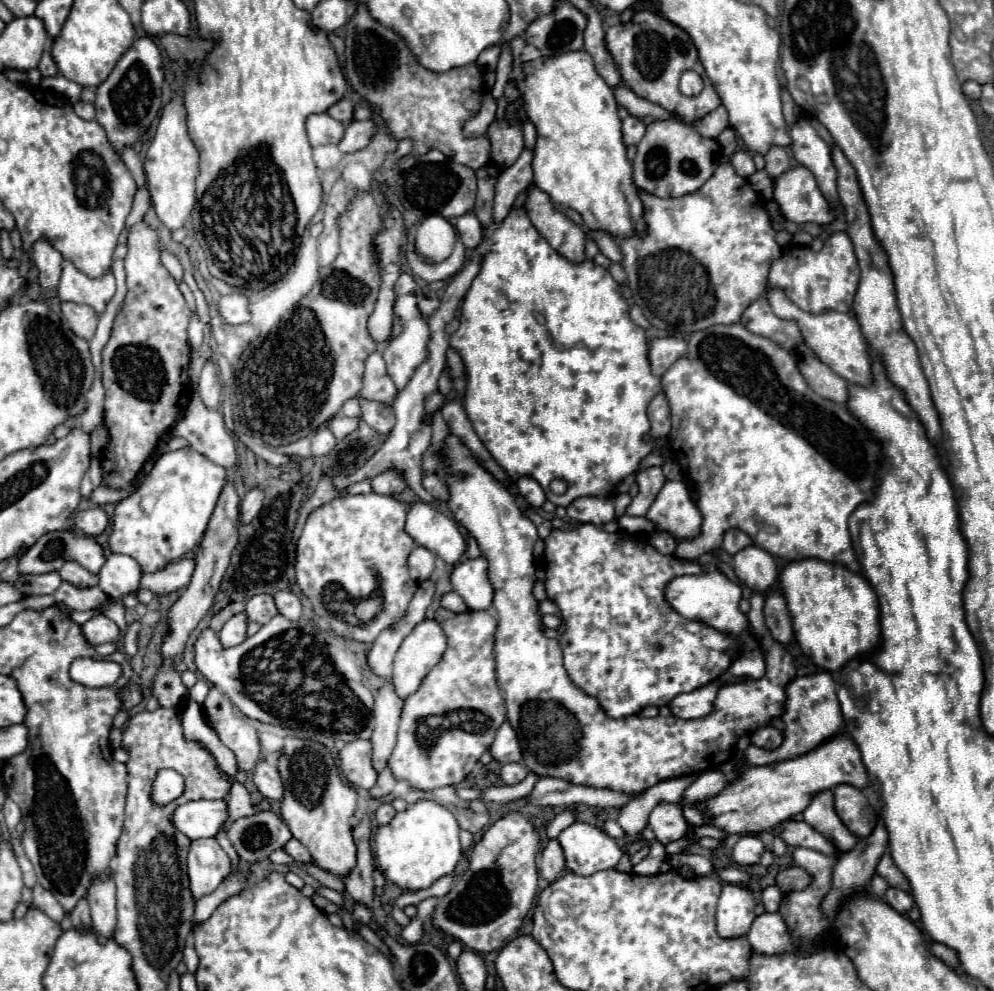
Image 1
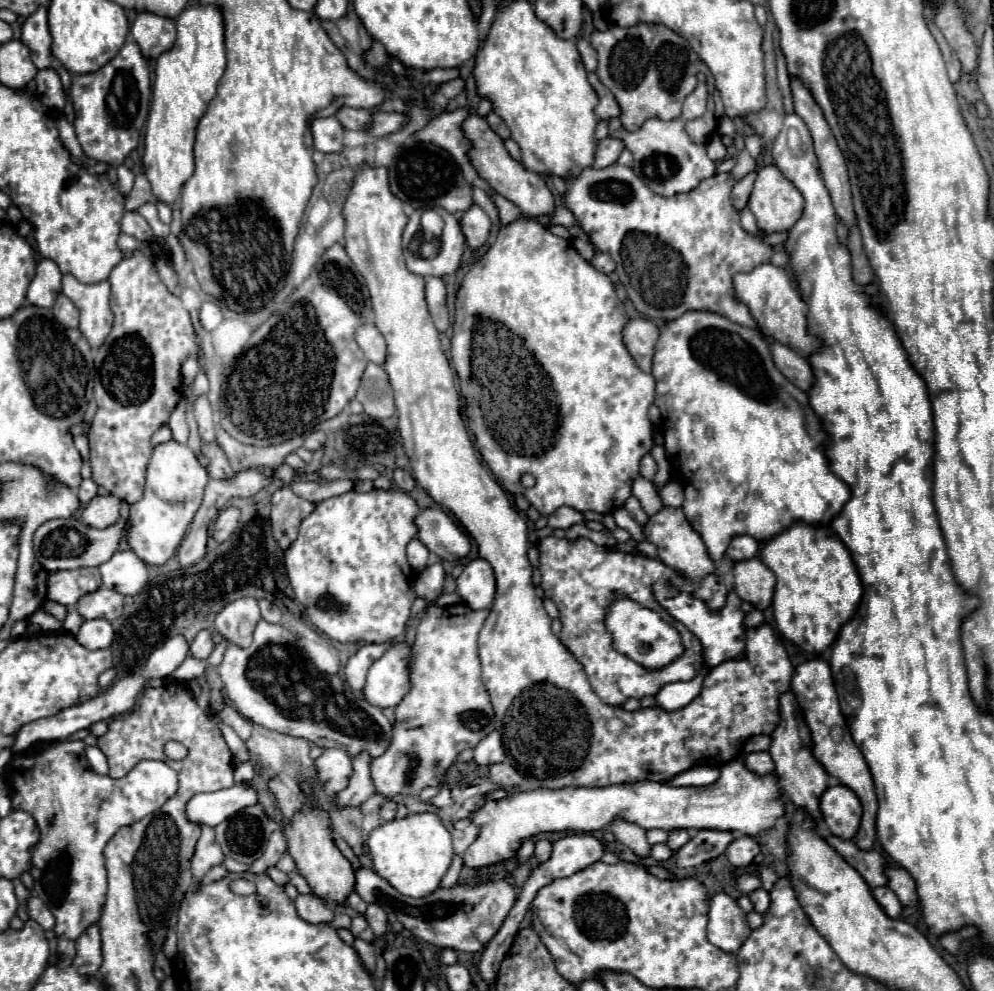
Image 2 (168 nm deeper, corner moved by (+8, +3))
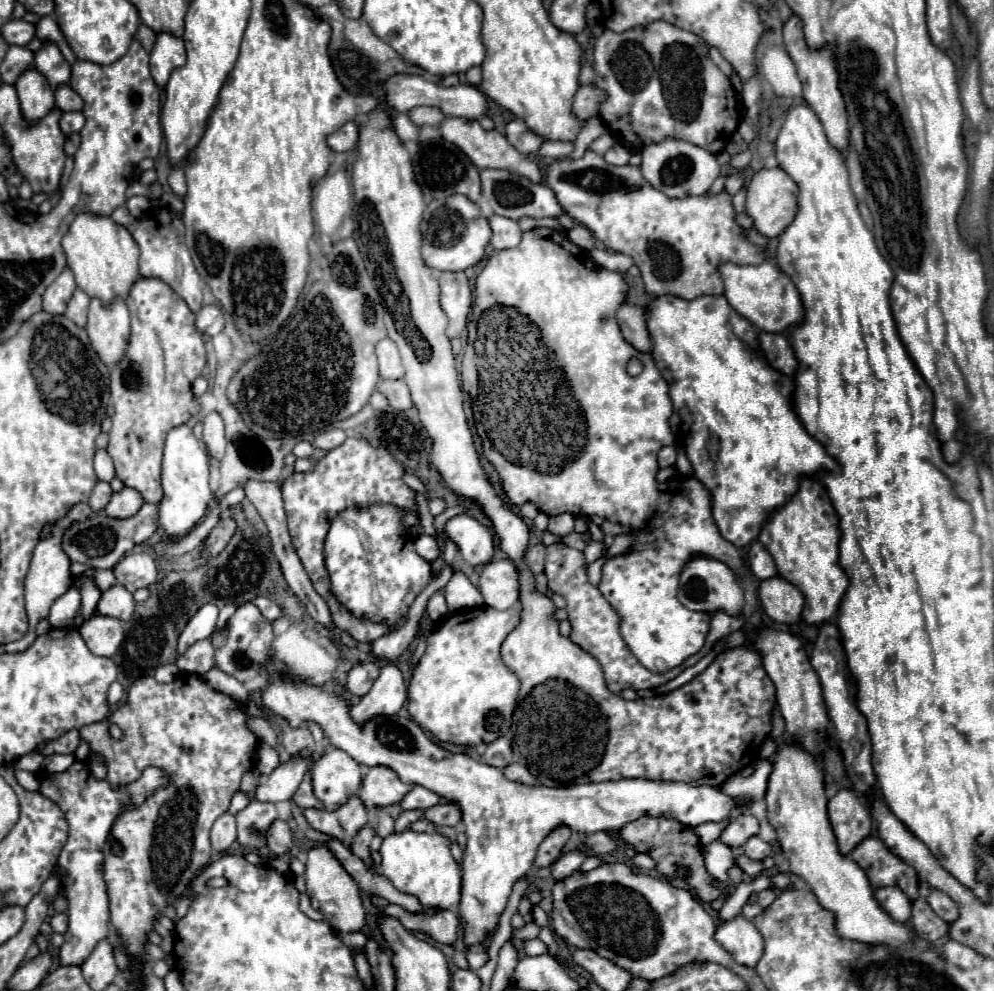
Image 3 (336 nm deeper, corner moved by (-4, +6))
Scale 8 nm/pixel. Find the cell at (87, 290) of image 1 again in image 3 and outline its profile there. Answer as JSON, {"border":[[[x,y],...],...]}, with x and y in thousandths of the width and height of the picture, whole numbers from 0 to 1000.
{"border":[[[116,299],[112,305],[102,305],[92,301],[88,337],[92,349],[106,367],[122,363],[130,343],[130,313],[122,299]]]}

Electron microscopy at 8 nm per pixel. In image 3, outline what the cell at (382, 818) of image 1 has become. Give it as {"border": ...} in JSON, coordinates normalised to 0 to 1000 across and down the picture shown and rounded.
{"border":[[[418,793],[405,807],[403,807],[403,815],[405,817],[418,817],[418,815],[434,815],[438,811],[442,811],[442,803],[426,793]]]}

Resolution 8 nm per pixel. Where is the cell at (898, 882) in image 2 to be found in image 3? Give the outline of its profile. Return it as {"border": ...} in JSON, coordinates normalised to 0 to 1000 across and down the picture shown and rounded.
{"border":[[[937,896],[935,898],[935,904],[933,904],[933,910],[935,910],[935,914],[937,914],[937,918],[945,924],[945,926],[949,926],[951,930],[961,930],[963,928],[963,912],[951,902],[951,900],[947,900],[947,898],[943,898],[943,896]]]}

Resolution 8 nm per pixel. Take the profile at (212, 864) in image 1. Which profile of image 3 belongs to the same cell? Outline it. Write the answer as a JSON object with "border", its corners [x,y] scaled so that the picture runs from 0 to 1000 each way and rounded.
{"border":[[[226,819],[224,823],[220,823],[214,831],[212,838],[212,854],[216,862],[224,862],[232,856],[232,852],[236,850],[238,840],[236,840],[236,823]]]}

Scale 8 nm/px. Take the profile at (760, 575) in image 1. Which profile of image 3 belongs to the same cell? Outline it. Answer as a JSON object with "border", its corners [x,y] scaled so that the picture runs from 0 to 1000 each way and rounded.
{"border":[[[786,581],[766,585],[764,605],[770,620],[786,630],[802,628],[808,616],[808,599]]]}

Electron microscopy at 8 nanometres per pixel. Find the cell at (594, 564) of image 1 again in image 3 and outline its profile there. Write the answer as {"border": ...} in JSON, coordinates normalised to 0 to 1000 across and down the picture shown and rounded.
{"border":[[[554,549],[554,551],[550,551],[548,579],[550,579],[552,593],[556,597],[564,599],[570,605],[570,620],[572,620],[572,628],[576,632],[572,644],[580,652],[585,652],[589,658],[593,658],[595,662],[599,662],[603,666],[603,670],[607,674],[607,680],[609,680],[611,694],[617,700],[625,700],[631,694],[637,694],[637,696],[661,694],[661,692],[673,688],[675,684],[679,684],[681,680],[685,680],[689,674],[701,670],[717,654],[717,650],[723,644],[727,644],[727,642],[731,642],[731,640],[747,634],[747,630],[749,630],[749,622],[747,620],[735,622],[735,620],[731,620],[727,616],[713,618],[715,620],[715,628],[713,628],[713,640],[709,644],[709,652],[695,666],[689,666],[685,672],[681,672],[681,674],[677,674],[677,676],[673,676],[669,680],[657,680],[649,672],[645,672],[645,668],[635,660],[635,656],[625,646],[625,640],[623,640],[623,622],[613,612],[613,607],[607,603],[607,599],[603,597],[603,593],[593,587],[593,583],[591,583],[591,567],[589,567],[589,559],[585,555],[572,553],[568,549]]]}

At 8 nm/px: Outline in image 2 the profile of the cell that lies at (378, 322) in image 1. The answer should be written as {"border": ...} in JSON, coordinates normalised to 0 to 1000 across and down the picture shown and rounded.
{"border":[[[373,326],[361,330],[357,340],[359,340],[359,348],[367,356],[369,364],[375,364],[377,368],[385,368],[387,366],[387,360],[389,360],[387,342],[383,340],[383,336]]]}

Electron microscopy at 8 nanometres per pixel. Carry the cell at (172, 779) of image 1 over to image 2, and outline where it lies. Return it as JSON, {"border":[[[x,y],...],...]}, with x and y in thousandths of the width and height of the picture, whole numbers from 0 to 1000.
{"border":[[[53,748],[47,756],[39,758],[37,762],[17,762],[11,766],[9,774],[5,776],[5,788],[11,794],[9,804],[13,816],[27,818],[35,824],[41,849],[33,855],[33,903],[41,905],[45,913],[49,913],[51,921],[55,923],[55,941],[57,946],[73,946],[77,948],[90,933],[98,931],[102,923],[102,915],[106,911],[106,897],[108,897],[108,877],[104,857],[108,849],[118,841],[118,837],[132,832],[146,822],[158,818],[170,804],[178,800],[178,778],[174,778],[164,768],[142,768],[138,770],[126,784],[112,786],[110,782],[98,782],[86,772],[86,750],[84,748],[69,748],[59,750]]]}

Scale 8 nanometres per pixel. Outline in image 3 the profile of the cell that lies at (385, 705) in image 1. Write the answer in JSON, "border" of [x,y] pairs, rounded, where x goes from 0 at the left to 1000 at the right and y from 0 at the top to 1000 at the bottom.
{"border":[[[359,801],[353,803],[348,811],[337,818],[325,817],[325,815],[305,817],[305,823],[309,825],[313,836],[335,844],[347,850],[349,854],[353,852],[359,838],[367,834],[369,821],[371,821],[371,815],[365,811],[365,807]]]}

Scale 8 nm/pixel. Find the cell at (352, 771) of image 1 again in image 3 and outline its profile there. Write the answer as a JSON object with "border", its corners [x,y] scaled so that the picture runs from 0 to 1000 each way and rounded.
{"border":[[[335,755],[315,771],[315,797],[329,817],[339,817],[363,793],[363,773],[345,757]]]}

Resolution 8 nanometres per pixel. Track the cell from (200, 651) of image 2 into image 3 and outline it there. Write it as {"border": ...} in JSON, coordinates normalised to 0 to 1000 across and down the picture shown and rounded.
{"border":[[[210,644],[196,648],[186,658],[186,664],[182,662],[178,666],[178,672],[180,672],[180,676],[186,676],[190,680],[204,682],[206,678],[210,678],[216,672],[216,652],[214,652],[214,648]]]}

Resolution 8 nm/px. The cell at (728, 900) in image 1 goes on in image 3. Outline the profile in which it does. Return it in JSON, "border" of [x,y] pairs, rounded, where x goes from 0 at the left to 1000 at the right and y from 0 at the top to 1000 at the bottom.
{"border":[[[741,922],[737,928],[725,930],[719,940],[719,949],[737,963],[739,971],[747,975],[760,975],[768,963],[768,947],[758,928]]]}

